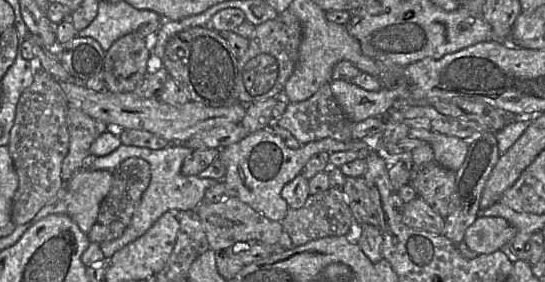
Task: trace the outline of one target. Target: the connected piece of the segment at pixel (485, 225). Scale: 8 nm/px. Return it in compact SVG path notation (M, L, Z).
M479 215L466 230L464 241L478 255L494 253L513 239L516 229L504 218Z

